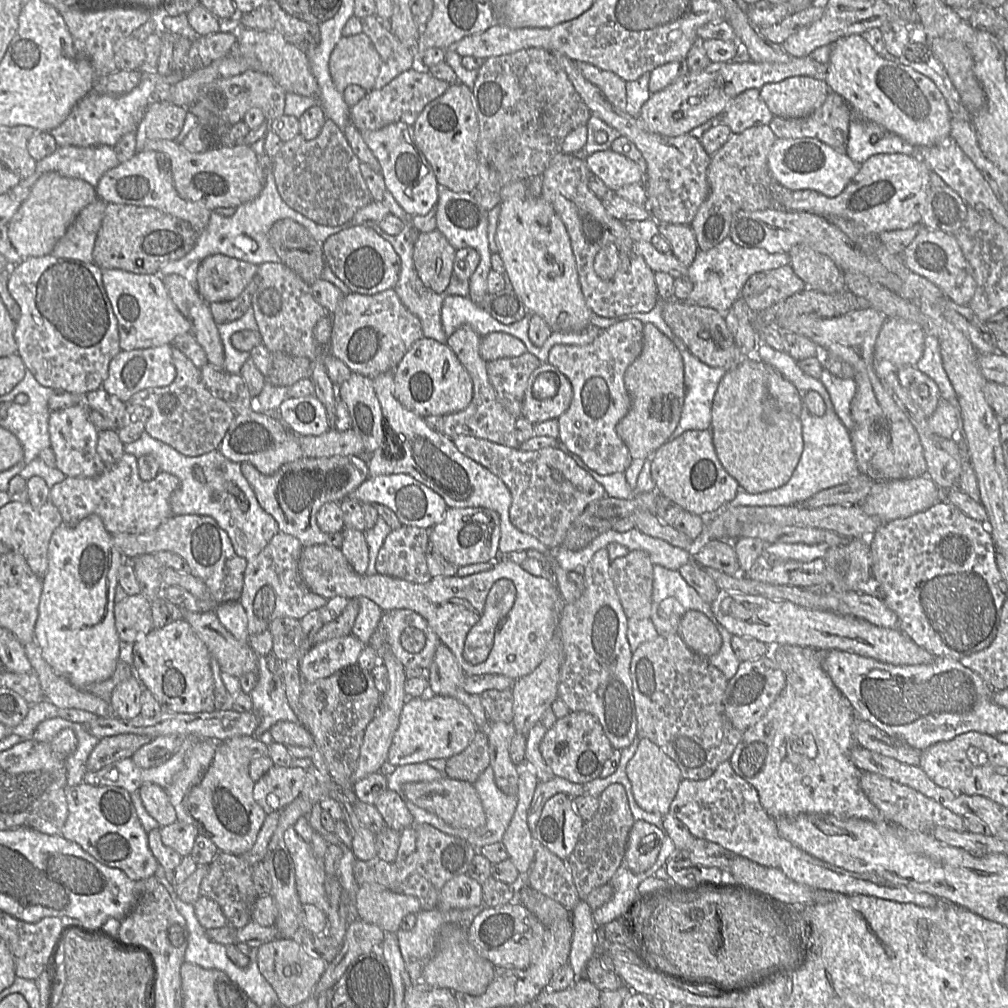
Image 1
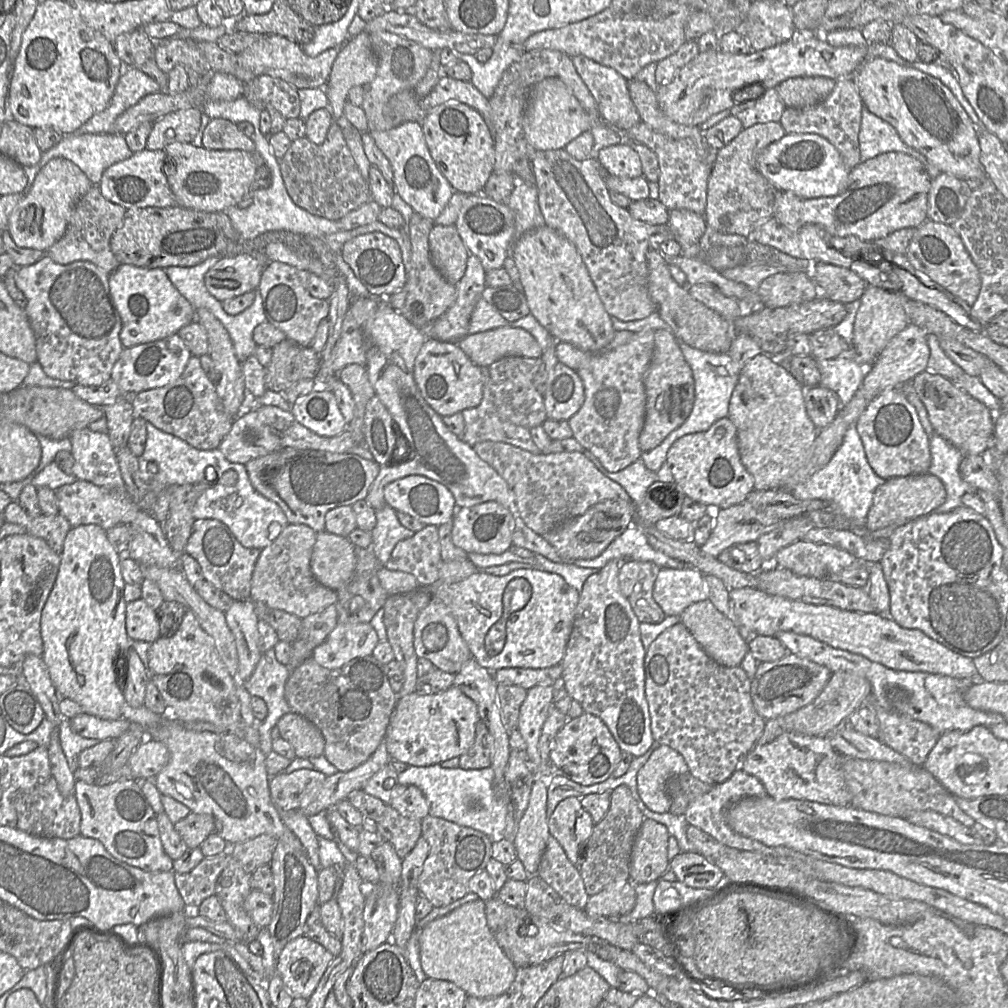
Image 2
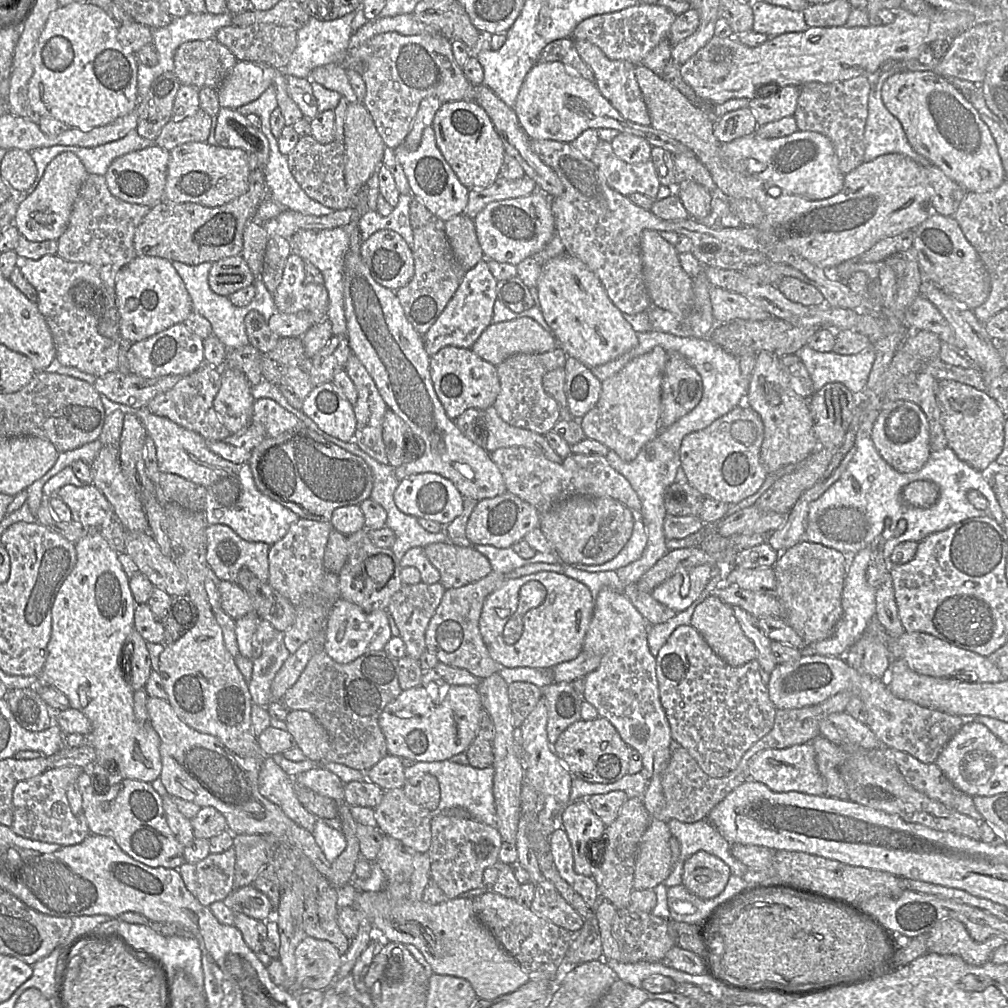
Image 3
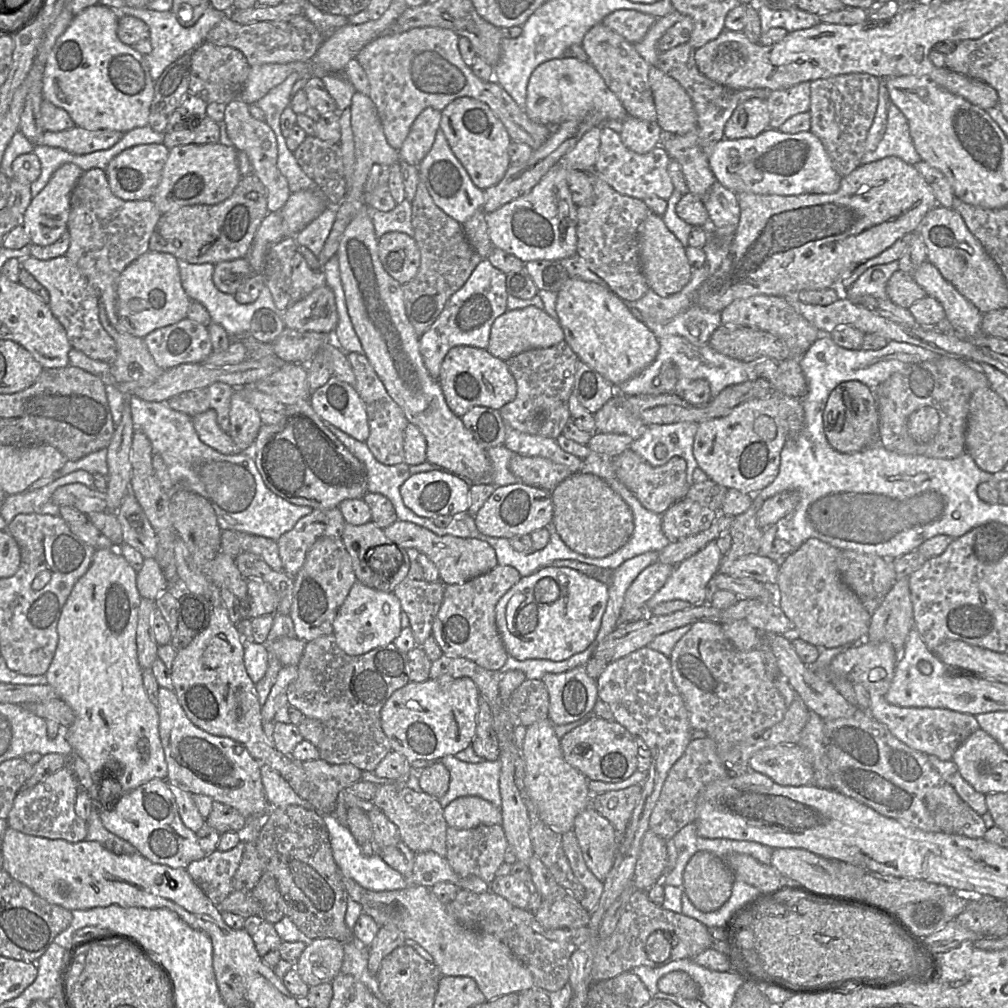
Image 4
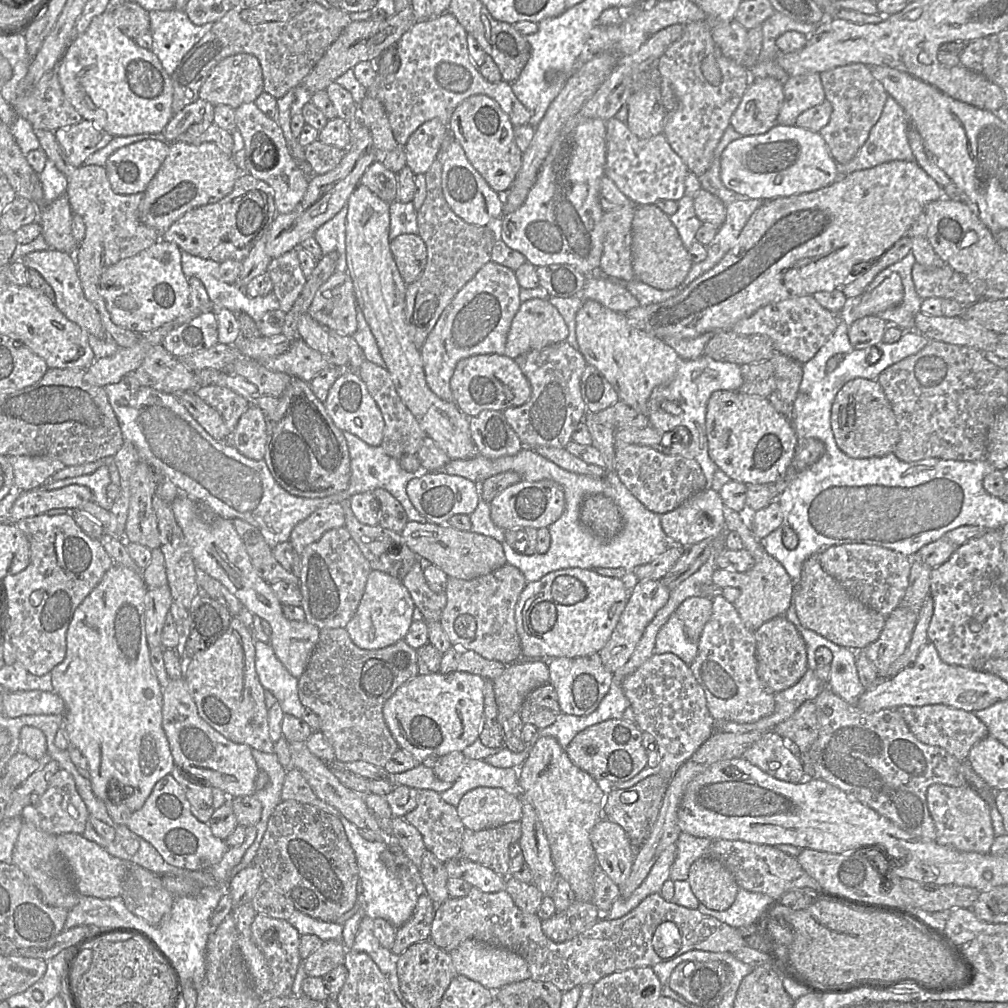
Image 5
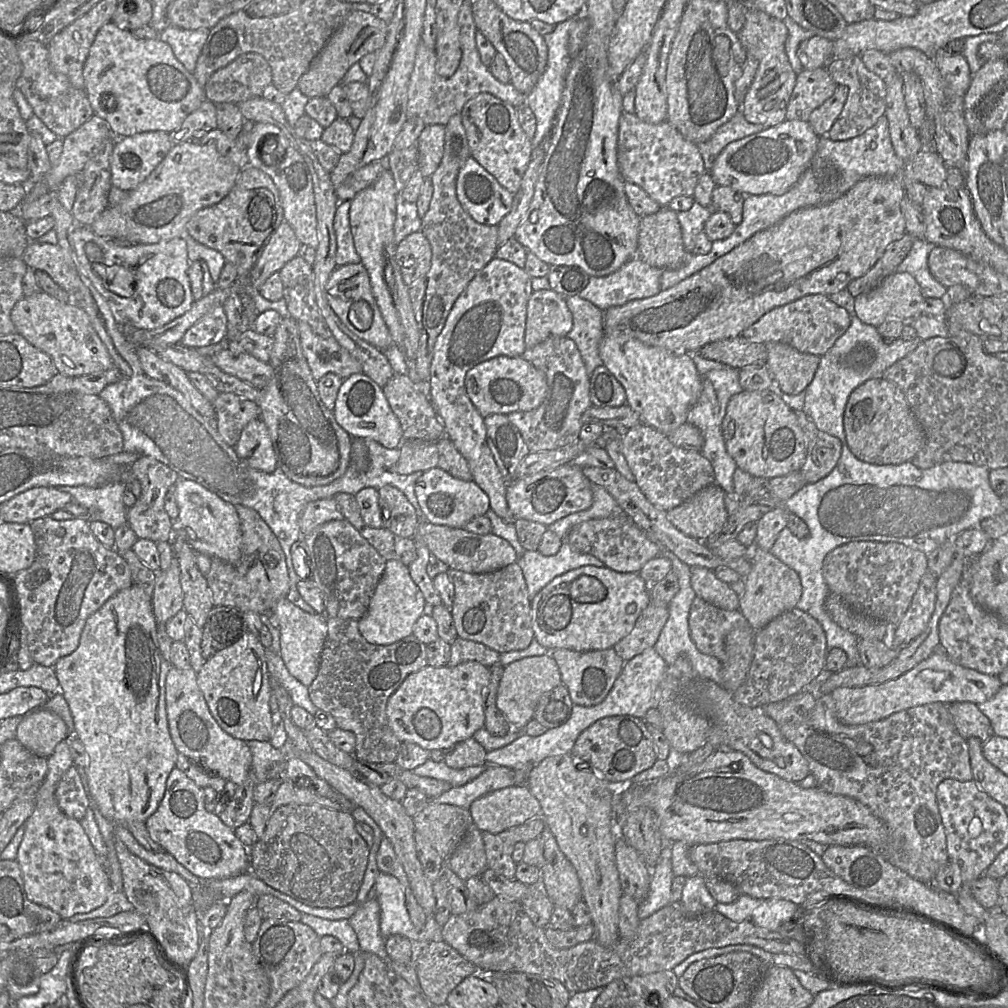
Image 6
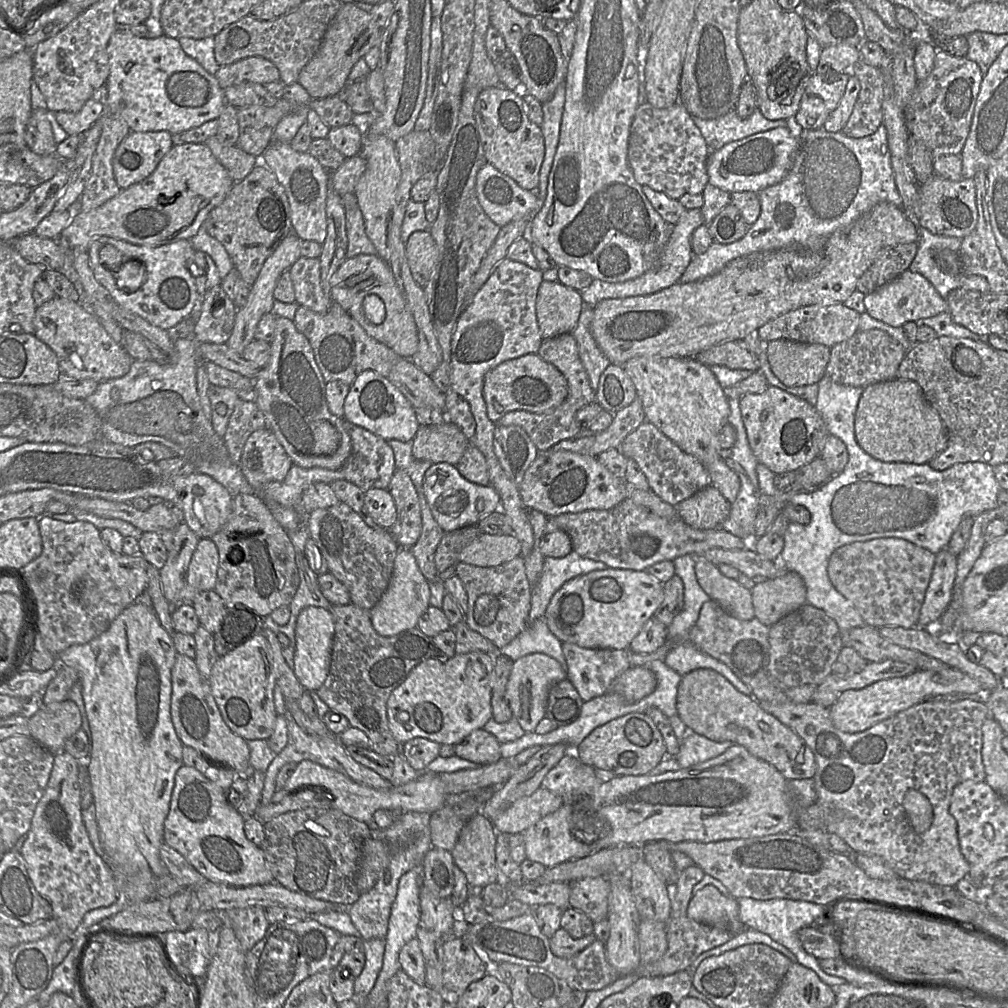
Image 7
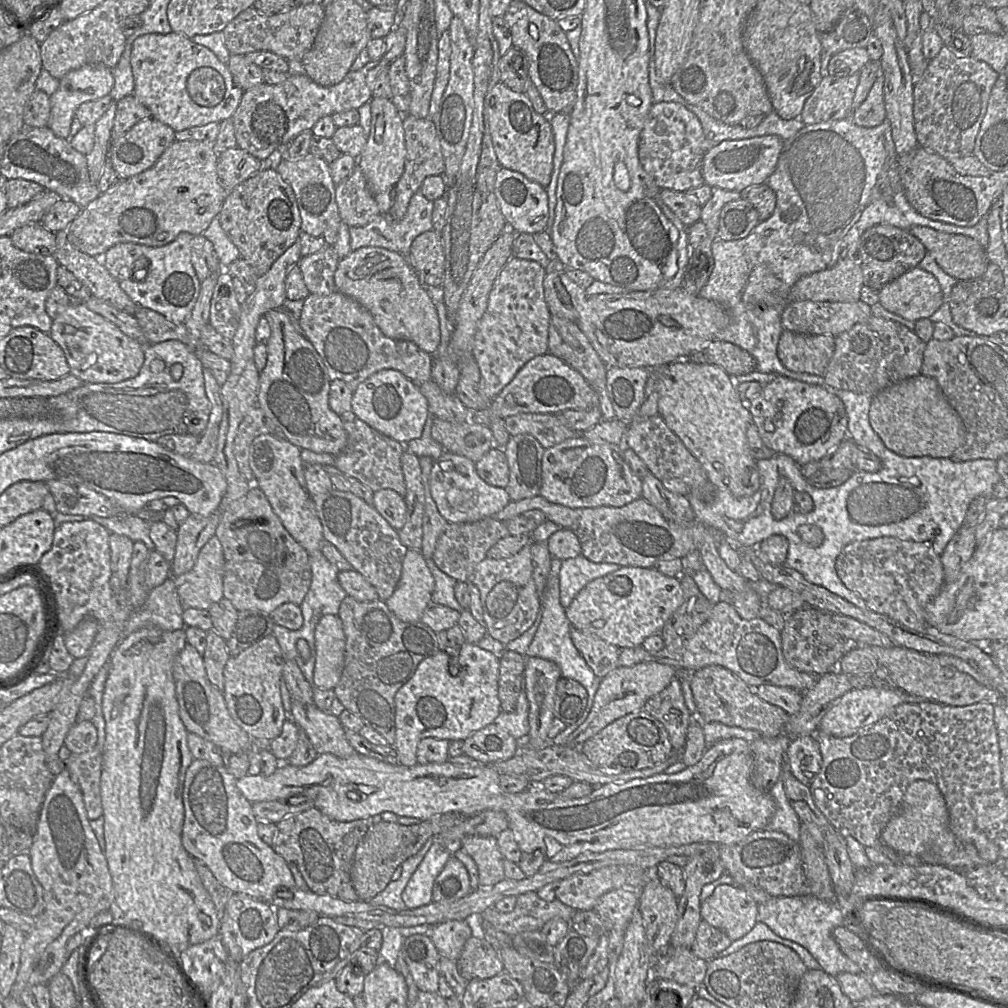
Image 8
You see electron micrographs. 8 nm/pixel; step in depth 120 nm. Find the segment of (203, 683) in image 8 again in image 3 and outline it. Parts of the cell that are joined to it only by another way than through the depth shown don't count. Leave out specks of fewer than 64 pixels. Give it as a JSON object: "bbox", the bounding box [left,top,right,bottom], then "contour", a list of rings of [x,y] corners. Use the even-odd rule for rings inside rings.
{"bbox":[146,697,331,881],"contour":[[[148,697],[146,708],[149,723],[160,738],[162,770],[159,778],[169,795],[200,807],[216,808],[226,818],[227,831],[233,835],[273,834],[286,837],[330,881],[331,863],[317,845],[313,834],[292,821],[280,807],[262,795],[259,787],[262,760],[239,756],[217,737],[191,728],[178,717],[167,700]]]}

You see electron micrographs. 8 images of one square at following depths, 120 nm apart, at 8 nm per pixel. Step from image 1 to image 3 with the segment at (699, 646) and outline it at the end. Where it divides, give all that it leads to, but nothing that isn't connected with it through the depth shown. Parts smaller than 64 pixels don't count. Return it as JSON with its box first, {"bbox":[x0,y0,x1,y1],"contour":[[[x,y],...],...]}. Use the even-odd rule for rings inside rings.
{"bbox":[689,595,757,667],"contour":[[[717,595],[707,596],[696,606],[689,624],[700,633],[713,652],[730,666],[739,667],[757,657],[757,648],[744,634],[733,613],[732,606]]]}

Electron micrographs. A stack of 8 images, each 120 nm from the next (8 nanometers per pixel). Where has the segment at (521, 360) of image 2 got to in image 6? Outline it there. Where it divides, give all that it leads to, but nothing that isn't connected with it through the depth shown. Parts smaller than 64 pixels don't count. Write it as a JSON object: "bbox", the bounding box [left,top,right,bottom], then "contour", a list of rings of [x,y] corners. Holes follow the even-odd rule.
{"bbox":[508,336,592,453],"contour":[[[567,336],[552,337],[526,349],[521,357],[544,374],[547,392],[539,407],[508,413],[508,420],[517,427],[530,453],[555,450],[577,441],[583,425],[581,416],[592,404],[589,375],[575,342]]]}

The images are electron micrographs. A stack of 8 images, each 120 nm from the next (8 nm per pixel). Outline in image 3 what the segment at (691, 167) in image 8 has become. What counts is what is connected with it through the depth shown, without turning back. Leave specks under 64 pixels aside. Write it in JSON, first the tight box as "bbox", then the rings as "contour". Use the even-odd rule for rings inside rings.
{"bbox":[590,139,661,198],"contour":[[[601,139],[590,160],[604,175],[607,184],[622,195],[638,192],[657,198],[661,182],[651,160],[639,164],[624,162],[614,153],[611,143]]]}

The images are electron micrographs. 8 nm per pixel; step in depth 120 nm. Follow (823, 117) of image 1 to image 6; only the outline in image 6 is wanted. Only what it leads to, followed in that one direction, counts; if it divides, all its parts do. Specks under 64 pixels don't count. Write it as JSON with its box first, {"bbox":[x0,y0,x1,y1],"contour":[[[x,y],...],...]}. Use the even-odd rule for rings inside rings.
{"bbox":[825,56,887,141],"contour":[[[860,56],[833,60],[825,69],[838,86],[848,88],[844,107],[826,136],[833,141],[841,141],[864,134],[885,114],[887,95],[885,81],[867,69]]]}

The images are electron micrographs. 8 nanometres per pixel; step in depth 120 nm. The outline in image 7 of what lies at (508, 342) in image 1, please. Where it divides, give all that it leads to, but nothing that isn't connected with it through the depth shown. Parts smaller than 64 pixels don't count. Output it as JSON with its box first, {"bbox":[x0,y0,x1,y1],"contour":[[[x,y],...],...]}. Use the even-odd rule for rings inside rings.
{"bbox":[536,281,584,339],"contour":[[[542,281],[536,299],[536,316],[543,339],[571,333],[584,301],[581,293],[559,281]]]}

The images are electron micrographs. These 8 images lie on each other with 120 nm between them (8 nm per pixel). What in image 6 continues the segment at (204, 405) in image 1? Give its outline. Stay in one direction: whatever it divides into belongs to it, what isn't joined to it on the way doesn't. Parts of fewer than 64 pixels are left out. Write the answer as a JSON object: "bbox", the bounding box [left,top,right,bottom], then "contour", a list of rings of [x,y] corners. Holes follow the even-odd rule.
{"bbox":[212,392,260,447],"contour":[[[221,392],[212,402],[216,412],[217,430],[232,447],[237,444],[243,428],[253,419],[260,418],[258,402],[234,393]]]}

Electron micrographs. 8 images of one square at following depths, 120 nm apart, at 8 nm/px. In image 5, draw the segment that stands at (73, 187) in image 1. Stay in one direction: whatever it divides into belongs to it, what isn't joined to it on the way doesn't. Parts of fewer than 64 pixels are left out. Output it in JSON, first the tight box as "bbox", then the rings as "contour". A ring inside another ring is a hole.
{"bbox":[38,195,79,254],"contour":[[[65,195],[45,204],[40,211],[38,223],[41,236],[50,249],[74,254],[79,243],[72,234],[73,212]]]}

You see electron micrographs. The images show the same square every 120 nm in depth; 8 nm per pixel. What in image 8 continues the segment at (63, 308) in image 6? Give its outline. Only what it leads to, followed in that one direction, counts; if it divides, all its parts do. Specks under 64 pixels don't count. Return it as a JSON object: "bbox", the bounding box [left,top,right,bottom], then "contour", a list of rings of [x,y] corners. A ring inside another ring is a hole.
{"bbox":[48,304,145,383],"contour":[[[69,304],[52,320],[48,334],[61,347],[70,374],[84,383],[118,383],[135,377],[144,363],[145,346],[142,343],[125,335],[117,326],[89,310],[84,304]]]}

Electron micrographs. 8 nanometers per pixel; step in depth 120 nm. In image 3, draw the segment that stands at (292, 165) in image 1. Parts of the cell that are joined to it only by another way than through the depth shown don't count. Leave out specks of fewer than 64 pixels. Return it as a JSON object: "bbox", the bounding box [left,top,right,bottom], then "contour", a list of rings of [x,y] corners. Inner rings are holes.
{"bbox":[287,134,360,211],"contour":[[[311,134],[302,136],[287,155],[287,161],[291,174],[311,199],[335,211],[354,208],[359,203],[360,193],[351,195],[345,182],[345,146],[342,142],[334,140],[321,144]]]}

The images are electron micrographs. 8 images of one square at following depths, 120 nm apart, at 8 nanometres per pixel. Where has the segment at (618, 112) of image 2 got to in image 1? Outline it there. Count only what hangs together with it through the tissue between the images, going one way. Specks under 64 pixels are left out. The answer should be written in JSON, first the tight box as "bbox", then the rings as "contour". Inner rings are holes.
{"bbox":[577,61,627,111],"contour":[[[577,61],[584,78],[596,86],[617,109],[625,111],[627,105],[626,81],[613,72],[602,70],[592,64]]]}

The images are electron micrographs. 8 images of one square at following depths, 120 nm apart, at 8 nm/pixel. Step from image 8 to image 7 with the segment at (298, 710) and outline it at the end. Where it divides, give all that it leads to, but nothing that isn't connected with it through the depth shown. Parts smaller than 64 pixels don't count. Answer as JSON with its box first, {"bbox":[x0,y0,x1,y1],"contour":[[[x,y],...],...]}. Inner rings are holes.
{"bbox":[260,712,392,805],"contour":[[[286,712],[284,714],[288,728],[288,742],[284,749],[274,758],[265,772],[264,786],[260,805],[268,804],[276,789],[275,780],[280,769],[287,763],[299,763],[303,760],[320,764],[324,767],[336,770],[350,777],[354,781],[376,788],[388,789],[392,785],[388,779],[383,778],[377,772],[357,762],[347,751],[346,747],[341,743],[338,737],[334,734],[328,736],[318,736],[306,733],[299,727],[291,715]]]}

